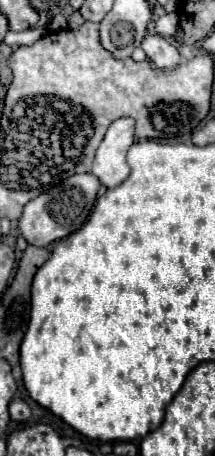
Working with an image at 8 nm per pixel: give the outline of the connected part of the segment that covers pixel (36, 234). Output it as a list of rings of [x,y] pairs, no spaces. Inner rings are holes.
[[[92,173],[72,175],[72,177],[68,177],[68,187],[50,189],[48,193],[42,193],[36,199],[28,201],[24,207],[24,213],[20,217],[20,223],[18,223],[22,237],[28,241],[28,245],[48,247],[50,243],[64,239],[70,233],[78,231],[86,223],[86,219],[94,207],[98,189],[100,189],[100,181]],[[42,215],[46,215],[46,219],[42,219]]]

